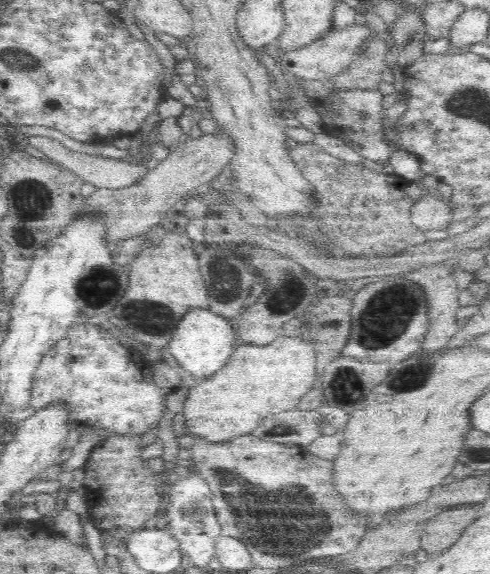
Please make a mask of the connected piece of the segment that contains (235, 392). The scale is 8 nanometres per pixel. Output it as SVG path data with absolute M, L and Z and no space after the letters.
M277 338L267 346L243 344L235 348L227 366L189 390L185 400L185 426L191 436L218 443L249 435L269 414L291 410L317 380L317 354L313 342L301 338Z

